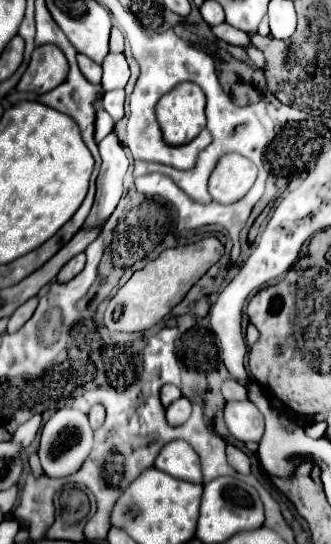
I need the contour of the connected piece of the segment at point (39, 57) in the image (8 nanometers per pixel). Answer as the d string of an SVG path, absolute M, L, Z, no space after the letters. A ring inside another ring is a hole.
M54 44L38 46L30 58L26 72L18 82L18 90L24 92L50 92L54 86L62 84L68 74L68 60L62 50Z

